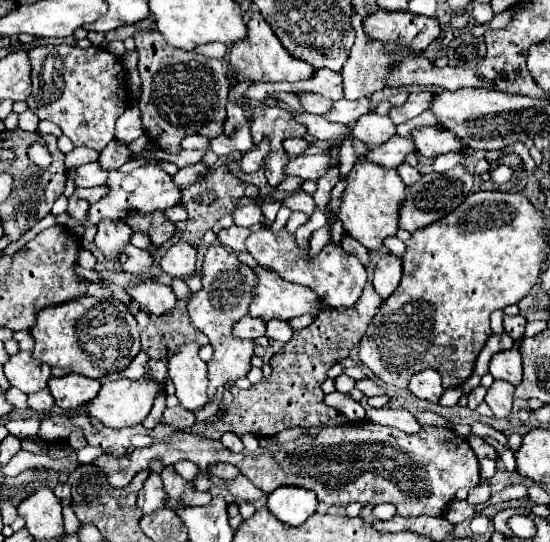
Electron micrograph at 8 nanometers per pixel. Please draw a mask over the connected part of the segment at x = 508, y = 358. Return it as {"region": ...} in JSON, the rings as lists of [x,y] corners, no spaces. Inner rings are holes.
{"region":[[[514,343],[514,347],[508,351],[492,355],[490,373],[494,375],[494,379],[504,379],[512,385],[518,385],[522,381],[522,357],[518,351],[518,343]]]}

